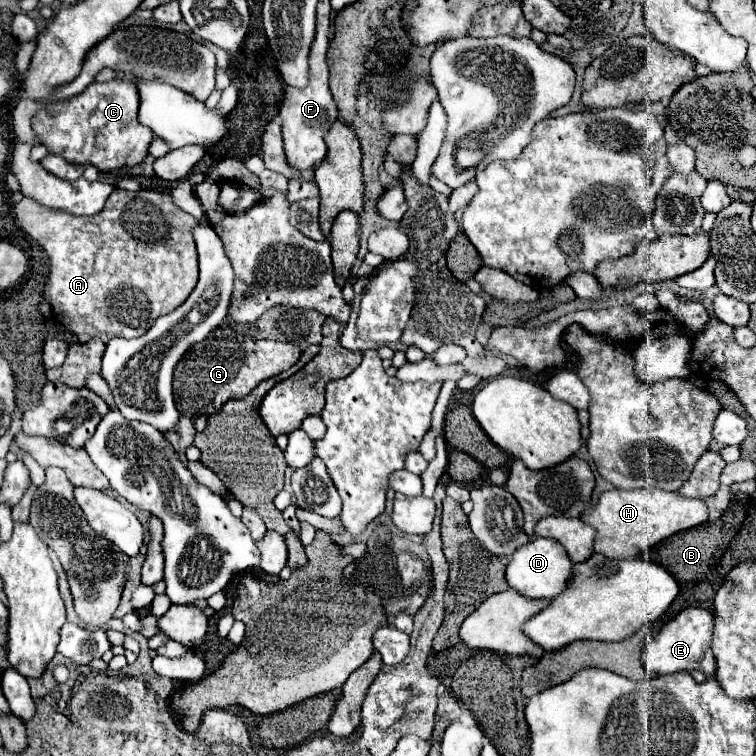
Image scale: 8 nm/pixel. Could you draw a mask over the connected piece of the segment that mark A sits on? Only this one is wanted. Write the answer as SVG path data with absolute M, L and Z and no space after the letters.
M114 189L104 209L92 217L48 209L32 199L22 199L14 207L14 215L18 225L48 253L50 277L44 289L44 297L50 299L56 319L68 327L80 343L86 343L92 337L98 337L104 343L114 337L140 337L160 315L166 315L182 305L196 287L198 261L192 229L198 221L176 207L166 193Z

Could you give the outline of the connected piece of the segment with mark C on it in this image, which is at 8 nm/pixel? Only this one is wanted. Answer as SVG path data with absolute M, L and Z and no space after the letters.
M112 79L106 83L92 83L92 85L88 85L88 89L84 89L84 93L64 99L64 101L54 101L52 105L40 109L32 119L32 129L40 137L40 143L50 149L50 153L62 155L70 163L94 165L100 171L112 171L112 169L120 169L120 167L138 165L148 155L152 131L148 127L140 125L136 117L138 117L136 85L132 81Z

